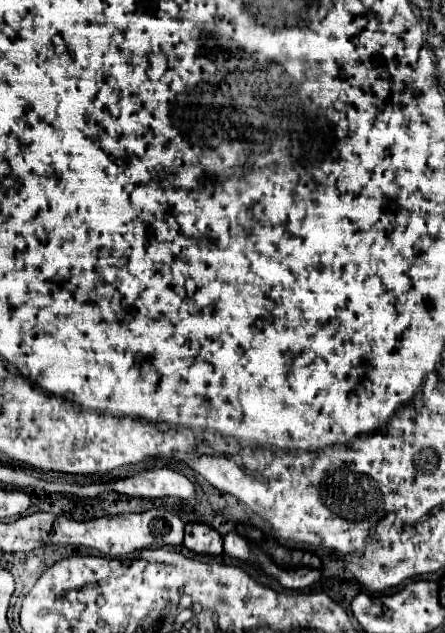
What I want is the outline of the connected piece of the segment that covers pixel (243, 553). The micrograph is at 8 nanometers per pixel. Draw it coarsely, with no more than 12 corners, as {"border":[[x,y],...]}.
{"border":[[238,533],[224,535],[224,553],[248,561],[250,545]]}

